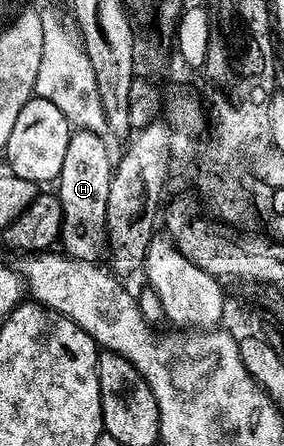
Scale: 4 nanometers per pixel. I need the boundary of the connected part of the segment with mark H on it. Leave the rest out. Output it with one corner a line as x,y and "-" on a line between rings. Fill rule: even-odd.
72,130
69,149
65,149
65,162
61,164
57,180
63,214
59,243
72,259
98,264
102,255
104,258
108,254
105,209
109,209
112,170
113,157
107,148
107,139
92,131

